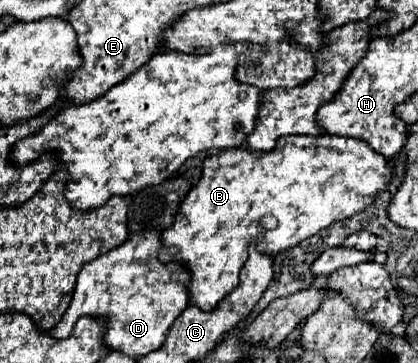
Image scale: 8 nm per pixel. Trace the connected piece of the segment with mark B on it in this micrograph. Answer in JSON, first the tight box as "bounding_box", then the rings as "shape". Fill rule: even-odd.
{"bounding_box":[159,135,393,311],"shape":[[[285,135],[279,137],[273,151],[261,153],[249,149],[219,151],[217,155],[211,155],[203,161],[203,175],[199,183],[183,199],[175,223],[163,231],[163,251],[159,253],[159,259],[177,259],[189,267],[189,303],[195,303],[197,307],[209,311],[237,287],[239,271],[247,261],[247,251],[251,245],[255,245],[261,253],[277,255],[279,251],[285,251],[299,241],[315,235],[319,229],[363,211],[387,189],[391,179],[393,167],[389,159],[373,151],[361,139],[341,135]],[[263,215],[273,215],[279,221],[277,227],[263,229]]]}

